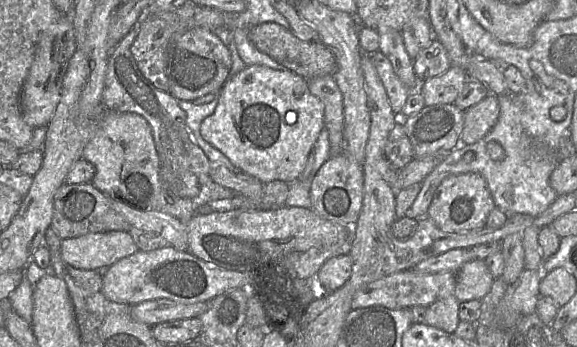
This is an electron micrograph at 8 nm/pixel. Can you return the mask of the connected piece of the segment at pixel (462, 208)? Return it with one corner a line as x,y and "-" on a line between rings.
480,174
449,175
436,189
426,216
443,231
463,233
484,228
488,215
495,207
487,182

